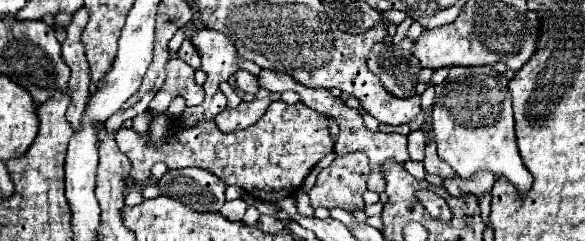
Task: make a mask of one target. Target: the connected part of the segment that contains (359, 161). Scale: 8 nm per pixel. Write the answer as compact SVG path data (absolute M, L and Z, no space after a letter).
M349 152L349 156L337 156L329 168L321 170L317 176L315 186L309 192L309 202L313 208L343 208L355 212L365 208L363 194L367 192L367 178L369 178L369 158L363 152Z

